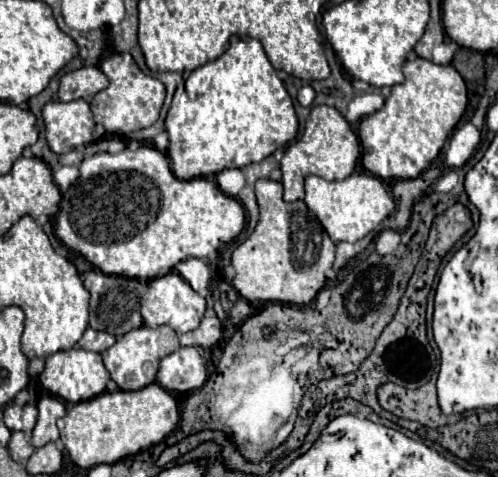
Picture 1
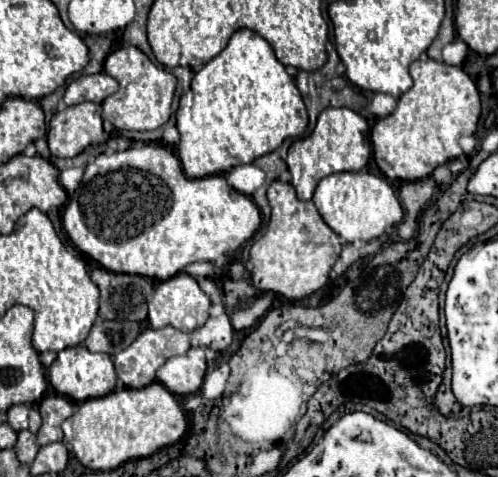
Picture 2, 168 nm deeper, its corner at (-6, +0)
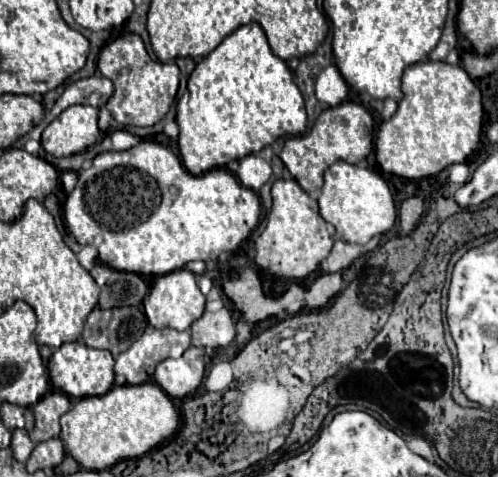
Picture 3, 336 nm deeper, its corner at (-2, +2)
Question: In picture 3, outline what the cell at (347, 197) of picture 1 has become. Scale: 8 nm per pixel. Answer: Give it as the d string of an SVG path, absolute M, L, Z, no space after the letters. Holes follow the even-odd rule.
M336 162L324 172L324 186L318 196L320 216L336 228L336 236L352 242L366 244L372 236L384 234L396 222L393 194L384 177L366 164Z

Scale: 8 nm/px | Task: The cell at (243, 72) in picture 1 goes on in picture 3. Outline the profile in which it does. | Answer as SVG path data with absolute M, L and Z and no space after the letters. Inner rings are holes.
M244 24L222 40L190 74L185 94L177 101L176 122L179 128L177 145L182 164L190 174L202 174L212 168L226 166L248 154L260 152L280 136L298 136L306 130L306 108L302 94L284 60L274 56L266 34L258 24Z

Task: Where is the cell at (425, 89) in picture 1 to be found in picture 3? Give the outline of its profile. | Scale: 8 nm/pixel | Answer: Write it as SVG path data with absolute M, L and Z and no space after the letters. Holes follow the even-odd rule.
M424 60L404 70L402 92L404 98L398 102L396 114L378 126L376 160L382 172L396 174L408 180L420 180L436 176L450 164L464 162L470 156L470 152L478 146L482 130L482 94L478 86L470 80L470 76L460 66L452 66L448 62Z

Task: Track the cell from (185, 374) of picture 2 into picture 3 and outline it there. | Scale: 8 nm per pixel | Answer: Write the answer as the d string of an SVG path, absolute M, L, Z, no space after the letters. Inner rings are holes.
M190 346L182 358L168 358L156 366L156 384L172 398L184 398L196 392L204 378L204 354L200 348Z

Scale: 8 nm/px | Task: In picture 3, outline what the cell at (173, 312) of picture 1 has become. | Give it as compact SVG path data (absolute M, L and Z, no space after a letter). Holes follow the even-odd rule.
M182 268L170 274L164 274L154 282L150 296L144 300L144 312L150 326L154 328L170 326L174 330L186 330L192 326L192 322L196 322L204 314L204 304L206 304L206 298L196 284L196 276L190 270Z

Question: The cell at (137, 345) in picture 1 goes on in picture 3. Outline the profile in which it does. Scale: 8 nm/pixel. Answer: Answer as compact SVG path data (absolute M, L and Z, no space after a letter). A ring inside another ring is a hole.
M148 326L146 332L116 358L116 374L124 376L128 384L144 384L154 376L156 364L166 358L180 358L190 346L188 330L174 328L154 328Z

